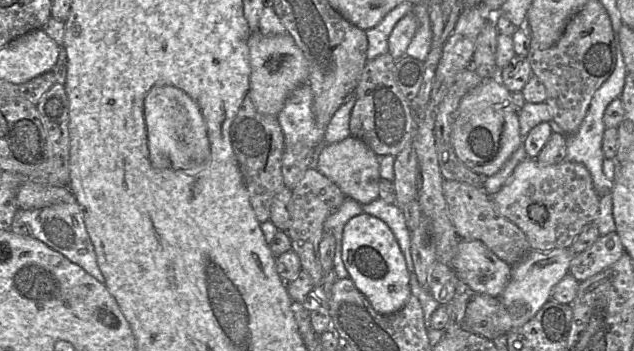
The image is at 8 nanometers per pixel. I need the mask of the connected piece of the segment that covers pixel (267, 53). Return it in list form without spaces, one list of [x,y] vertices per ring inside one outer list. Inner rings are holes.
[[[253,31],[248,37],[250,78],[249,96],[257,111],[277,116],[291,92],[308,82],[309,64],[302,50],[289,34],[263,35]]]

